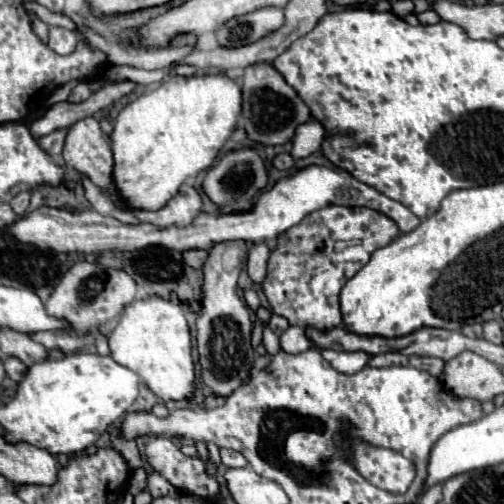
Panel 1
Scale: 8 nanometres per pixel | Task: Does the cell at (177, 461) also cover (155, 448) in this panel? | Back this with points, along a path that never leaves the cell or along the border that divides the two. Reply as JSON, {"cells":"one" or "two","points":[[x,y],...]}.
{"cells":"one","points":[[167,454]]}

